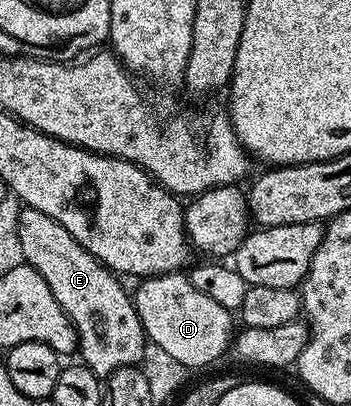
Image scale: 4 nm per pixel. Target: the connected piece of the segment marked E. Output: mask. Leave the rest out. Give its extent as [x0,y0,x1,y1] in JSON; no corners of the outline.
[16,206,147,377]

